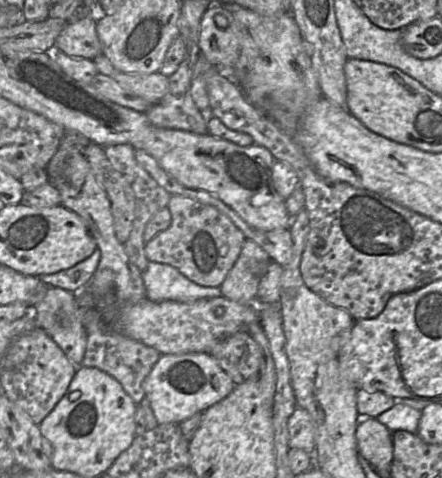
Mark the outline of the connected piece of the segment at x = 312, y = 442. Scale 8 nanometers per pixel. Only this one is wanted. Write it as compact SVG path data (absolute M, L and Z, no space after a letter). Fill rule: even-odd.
M296 406L288 420L289 447L302 449L313 455L316 445L316 428L309 412Z

